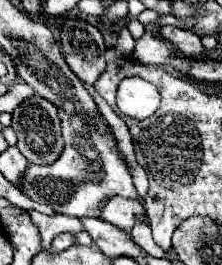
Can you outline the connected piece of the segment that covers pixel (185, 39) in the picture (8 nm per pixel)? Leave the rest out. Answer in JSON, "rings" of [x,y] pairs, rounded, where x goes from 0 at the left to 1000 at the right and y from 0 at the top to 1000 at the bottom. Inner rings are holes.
{"rings":[[[730,98],[730,143],[748,143],[775,174],[820,189],[838,211],[910,211],[928,196],[901,143],[856,113],[802,113],[775,98]]]}

